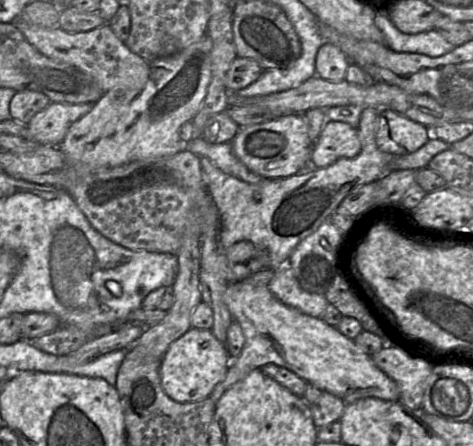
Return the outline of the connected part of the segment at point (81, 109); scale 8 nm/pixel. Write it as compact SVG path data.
M51 102L27 124L32 138L41 145L58 146L71 125L87 114L94 103Z

